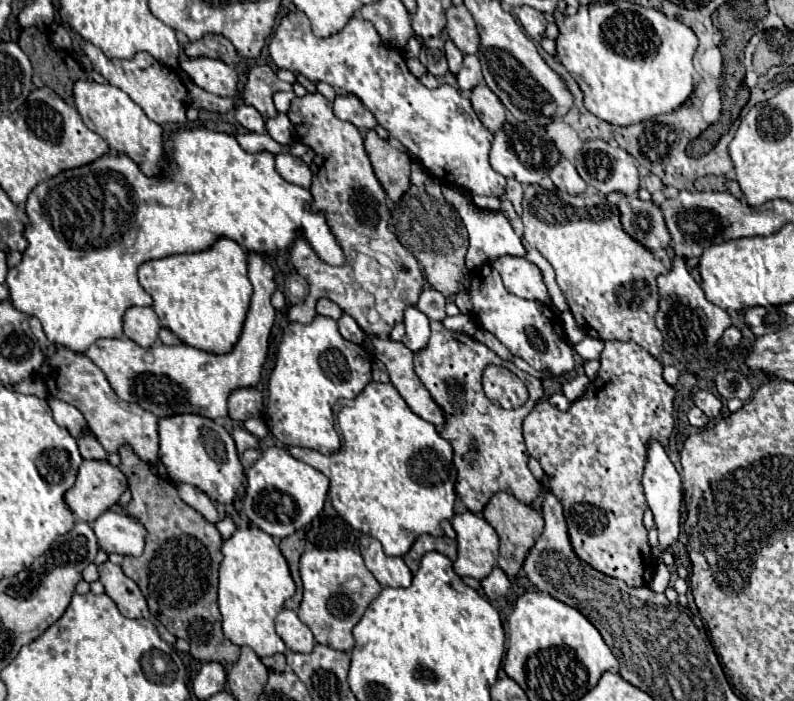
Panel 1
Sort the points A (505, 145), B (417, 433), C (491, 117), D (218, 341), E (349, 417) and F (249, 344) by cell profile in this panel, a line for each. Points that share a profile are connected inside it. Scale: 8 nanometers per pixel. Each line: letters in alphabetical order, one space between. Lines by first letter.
A
B E
C
D
F

